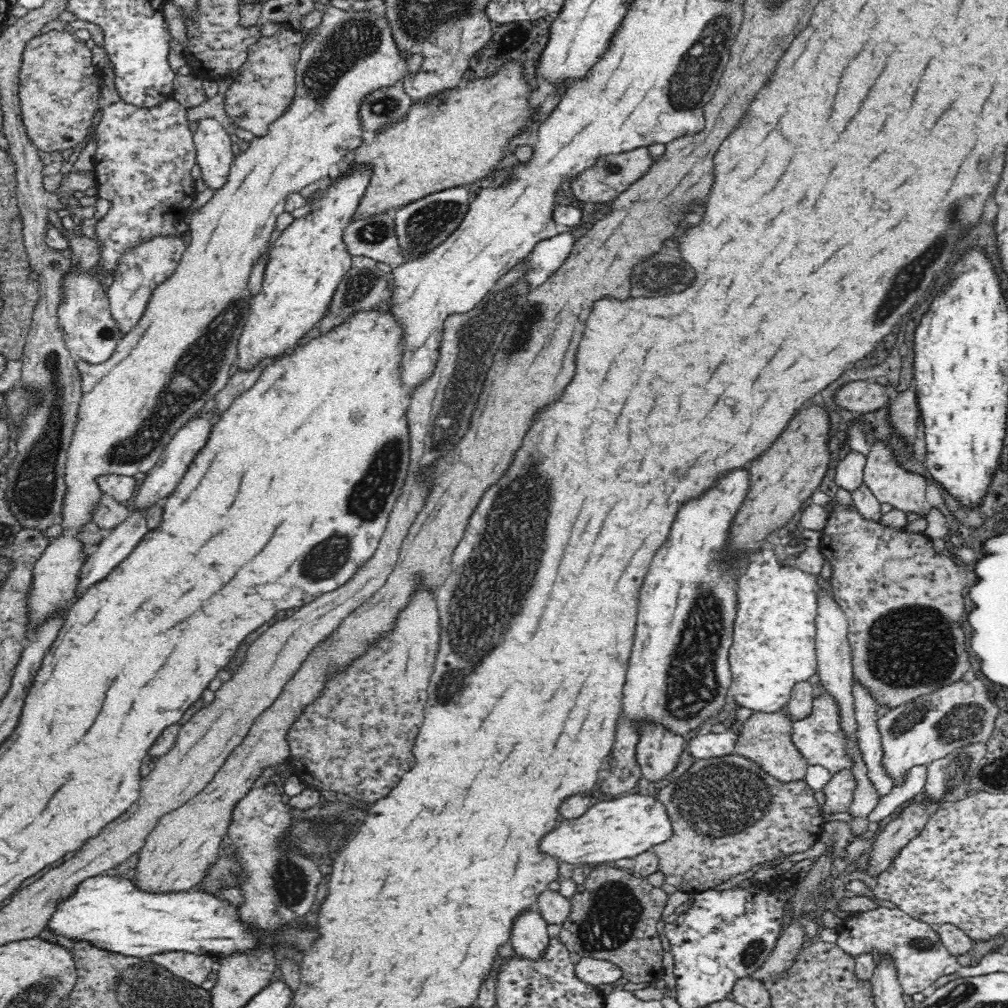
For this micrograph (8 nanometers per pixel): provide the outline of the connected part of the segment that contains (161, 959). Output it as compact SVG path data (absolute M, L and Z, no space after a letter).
M166 952L166 954L151 956L149 960L174 972L176 976L190 980L192 984L202 984L216 964L214 956L186 954L186 952Z

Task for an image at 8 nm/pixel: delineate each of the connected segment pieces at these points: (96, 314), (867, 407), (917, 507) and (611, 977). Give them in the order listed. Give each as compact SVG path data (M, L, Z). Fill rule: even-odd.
M94 272L84 276L70 273L64 282L64 288L64 304L57 310L57 315L60 325L64 327L63 338L68 351L74 358L82 358L90 364L106 362L122 337L110 315L109 301L100 280L94 276Z
M870 380L849 381L834 392L834 403L853 414L884 411L890 403L884 390L884 385Z
M874 439L866 455L863 482L882 504L892 504L893 508L902 512L918 512L923 515L930 512L933 504L930 504L925 493L927 480L923 475L902 467L893 453L889 439Z
M582 957L574 965L574 974L582 982L598 987L600 984L616 982L622 976L622 970L618 965L605 960Z

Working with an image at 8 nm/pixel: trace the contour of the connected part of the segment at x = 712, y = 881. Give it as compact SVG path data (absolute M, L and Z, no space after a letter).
M735 753L722 757L696 760L690 769L684 770L684 774L676 778L674 782L670 782L670 784L666 784L663 788L658 789L658 794L654 796L654 799L658 799L666 808L666 813L670 816L669 820L672 826L672 836L670 836L668 840L665 840L664 843L657 844L657 846L651 848L652 852L658 857L660 872L663 872L666 875L666 882L672 884L672 886L676 886L678 891L685 893L700 893L738 876L738 874L742 874L742 872L750 870L757 864L810 850L810 848L816 844L816 841L819 840L821 830L824 828L824 823L826 822L822 816L823 810L820 810L818 804L814 800L814 793L814 790L810 789L804 780L782 783L780 780L774 779L774 777L766 773L766 771L752 760L746 759L746 757L739 756Z

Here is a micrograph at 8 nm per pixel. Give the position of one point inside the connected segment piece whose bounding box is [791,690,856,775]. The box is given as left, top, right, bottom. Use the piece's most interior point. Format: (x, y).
(819, 737)

